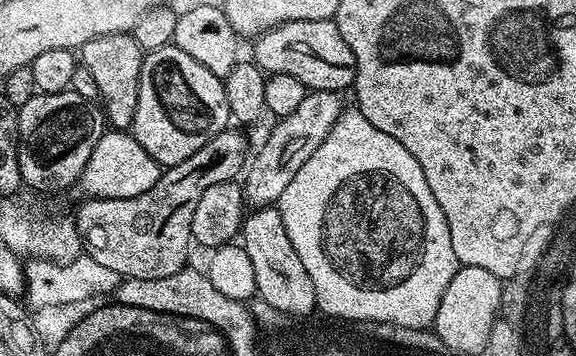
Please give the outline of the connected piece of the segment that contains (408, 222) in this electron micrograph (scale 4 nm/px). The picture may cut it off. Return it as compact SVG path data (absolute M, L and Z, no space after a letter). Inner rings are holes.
M359 112L352 113L342 113L315 156L287 184L279 200L283 228L287 228L287 236L295 244L295 252L299 252L311 284L315 284L320 313L364 324L390 322L403 328L432 327L439 300L443 300L443 292L447 292L447 284L451 284L459 268L443 208L431 196L419 160L399 140L379 132Z

